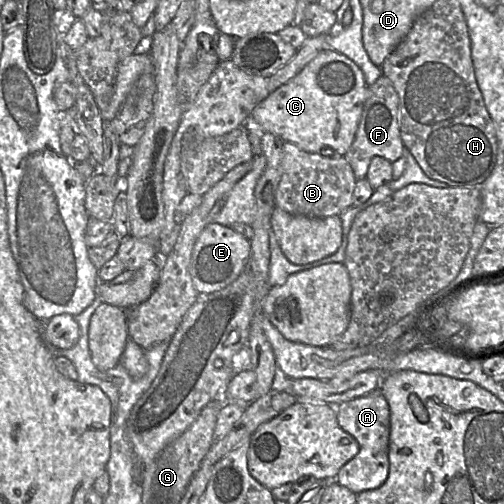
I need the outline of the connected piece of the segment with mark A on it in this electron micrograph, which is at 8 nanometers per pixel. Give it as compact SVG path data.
M380 389L339 404L337 420L340 427L358 442L358 454L339 470L336 481L358 494L379 488L389 475L390 408Z

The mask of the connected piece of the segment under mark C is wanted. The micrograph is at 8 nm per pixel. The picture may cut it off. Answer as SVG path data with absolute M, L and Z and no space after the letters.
M325 49L293 79L260 102L252 111L250 122L261 132L270 132L305 152L320 153L325 157L333 157L335 154L344 156L354 141L367 97L368 85L361 69L345 55Z

